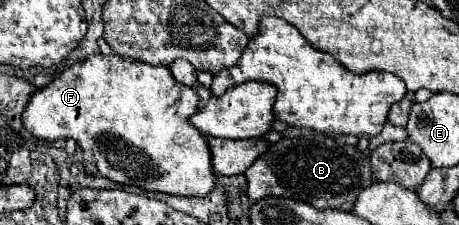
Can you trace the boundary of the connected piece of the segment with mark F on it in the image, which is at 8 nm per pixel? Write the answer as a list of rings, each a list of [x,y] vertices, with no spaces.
[[[94,54],[76,62],[54,76],[52,82],[38,88],[22,112],[22,124],[28,132],[42,140],[74,138],[82,150],[92,150],[102,176],[118,184],[140,186],[142,190],[158,190],[178,196],[206,196],[214,188],[214,172],[210,168],[210,150],[206,136],[190,126],[188,116],[198,108],[198,96],[192,88],[180,86],[166,66],[142,64],[122,56]]]

